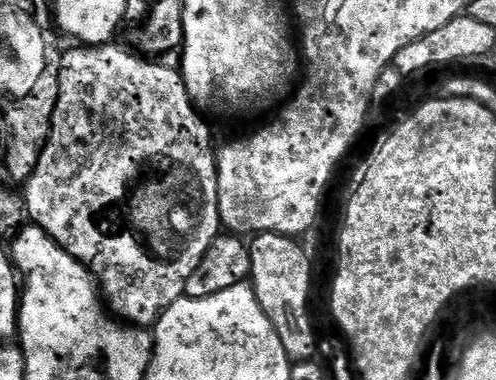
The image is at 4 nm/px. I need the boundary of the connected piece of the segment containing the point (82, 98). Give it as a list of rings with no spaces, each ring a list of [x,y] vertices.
[[[107,42],[97,46],[78,46],[82,48],[74,48],[63,51],[62,53],[62,69],[58,75],[58,97],[56,98],[56,106],[54,113],[50,119],[50,135],[46,137],[42,145],[42,153],[38,159],[36,170],[26,181],[24,185],[24,199],[26,201],[25,215],[30,216],[37,227],[42,228],[50,237],[57,242],[65,252],[72,254],[72,258],[76,258],[80,263],[86,265],[90,269],[95,281],[100,285],[101,295],[104,297],[105,303],[110,303],[109,311],[115,317],[121,318],[125,323],[131,326],[153,326],[158,321],[158,317],[166,311],[169,304],[174,304],[176,301],[183,299],[186,291],[186,283],[188,282],[188,274],[192,274],[192,270],[196,270],[196,266],[200,262],[200,258],[206,252],[207,246],[216,239],[220,234],[220,221],[218,218],[218,161],[216,159],[216,144],[210,141],[210,128],[201,120],[203,117],[200,115],[199,109],[196,107],[193,100],[191,100],[186,84],[182,80],[181,71],[177,67],[169,68],[168,65],[162,64],[166,62],[155,62],[150,58],[143,58],[141,55],[129,52],[126,48],[121,48],[118,42]]]

